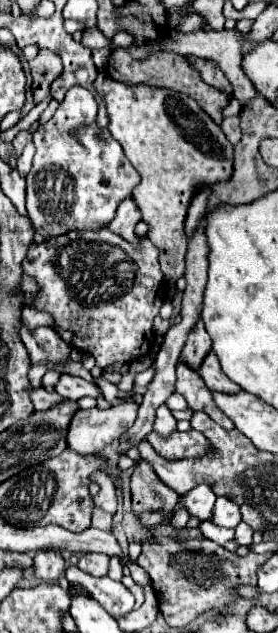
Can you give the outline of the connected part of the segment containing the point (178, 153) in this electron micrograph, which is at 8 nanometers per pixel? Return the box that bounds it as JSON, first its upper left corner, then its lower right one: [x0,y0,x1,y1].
[95,73,233,283]

